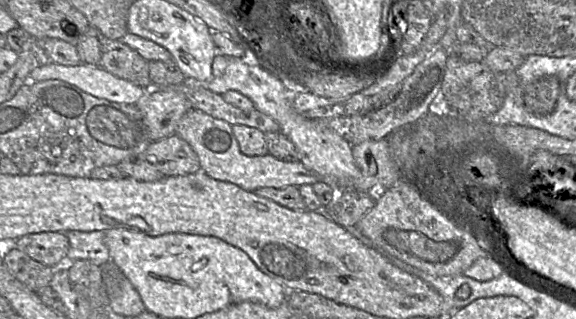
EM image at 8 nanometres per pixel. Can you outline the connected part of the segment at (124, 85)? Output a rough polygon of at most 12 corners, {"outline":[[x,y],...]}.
{"outline":[[54,62],[29,81],[62,80],[96,98],[136,105],[147,91],[99,65]]}

